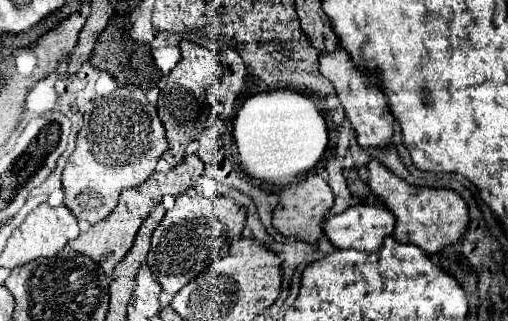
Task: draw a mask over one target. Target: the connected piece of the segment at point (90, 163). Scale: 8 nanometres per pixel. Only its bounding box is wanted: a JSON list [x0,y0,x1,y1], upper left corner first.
[63,89,167,223]

